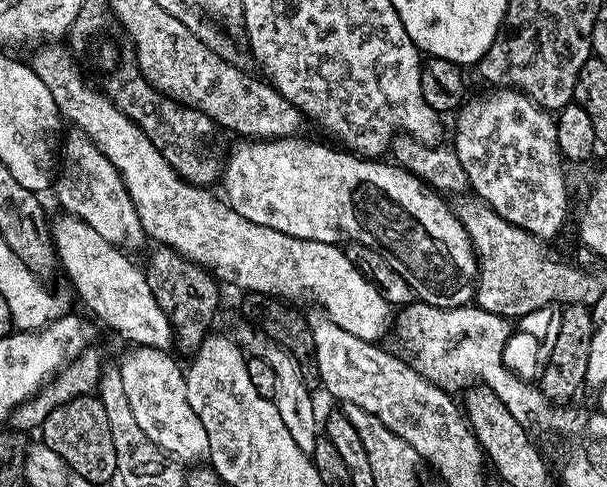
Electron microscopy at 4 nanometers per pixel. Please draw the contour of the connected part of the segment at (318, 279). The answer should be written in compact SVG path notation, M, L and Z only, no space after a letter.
M47 44L44 50L39 50L35 54L35 59L30 59L29 65L35 70L37 76L45 82L49 92L52 93L53 100L56 101L57 108L60 114L72 127L84 130L89 137L91 137L97 148L101 150L112 161L113 166L116 168L117 172L120 173L124 180L125 188L128 189L129 196L132 197L133 204L136 206L137 216L140 217L141 228L144 230L146 237L153 240L156 238L156 243L159 246L167 246L170 250L176 250L182 258L187 258L191 262L196 262L198 266L202 266L205 270L210 270L212 274L215 275L216 279L220 283L226 284L228 282L231 286L240 286L241 289L247 290L251 294L266 294L268 296L274 296L284 300L295 300L291 298L299 298L303 293L307 293L309 297L316 298L318 305L323 309L327 315L333 320L333 324L341 324L341 328L345 328L345 332L353 332L353 336L357 336L361 340L366 342L378 343L380 341L379 337L387 330L387 321L392 321L393 318L393 307L390 306L386 300L383 298L383 294L374 286L369 280L365 280L365 276L361 276L361 272L357 272L357 268L349 260L346 249L340 248L334 242L318 242L317 240L301 240L300 238L294 238L293 236L285 236L285 232L277 232L273 228L265 228L261 224L253 224L253 220L245 220L245 216L241 216L236 210L232 210L230 206L227 205L226 201L222 197L214 198L210 193L210 189L204 188L202 186L195 186L191 182L186 182L179 173L174 170L173 167L165 160L163 153L159 151L158 148L149 140L149 136L146 132L139 127L136 122L129 120L129 116L125 116L120 112L120 110L115 107L114 102L107 97L106 93L94 90L89 83L83 79L83 74L79 71L79 66L74 62L73 59L67 55L67 50L63 44Z

